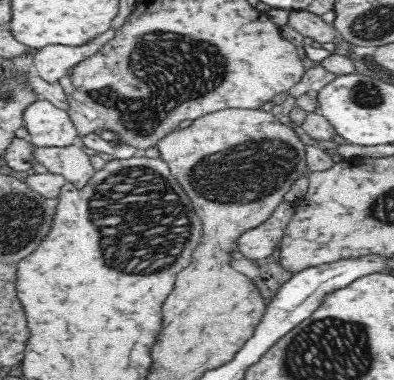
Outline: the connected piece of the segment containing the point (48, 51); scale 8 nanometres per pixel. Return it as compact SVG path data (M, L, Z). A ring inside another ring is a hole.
M110 27L106 33L94 37L94 41L86 41L80 46L51 45L40 48L34 57L33 71L48 83L54 83L77 63L99 52L115 36L115 31Z

